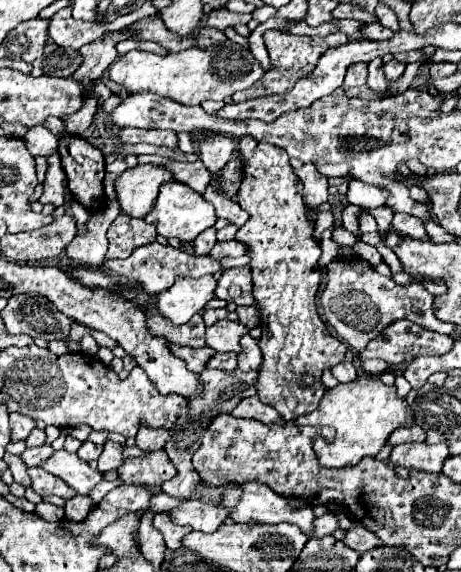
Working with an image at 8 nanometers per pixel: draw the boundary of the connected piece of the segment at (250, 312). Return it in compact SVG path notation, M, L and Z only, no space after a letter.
M256 304L252 306L238 306L238 316L240 316L240 322L248 328L254 328L254 326L260 326L260 310L256 310Z

